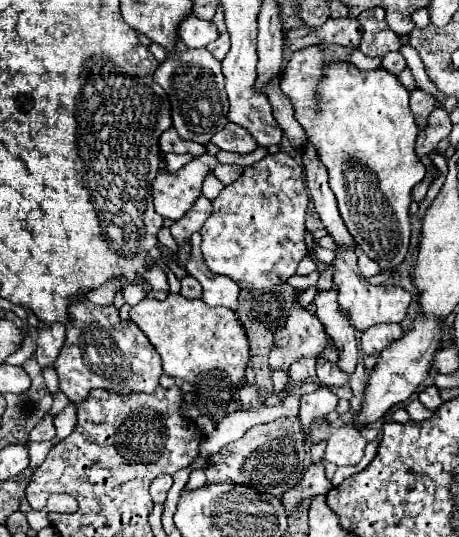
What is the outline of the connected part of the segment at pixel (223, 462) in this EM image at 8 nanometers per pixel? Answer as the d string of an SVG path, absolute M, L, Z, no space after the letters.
M280 417L272 423L254 425L238 439L236 445L228 445L220 451L220 457L208 461L206 469L206 485L214 483L242 483L260 493L270 493L282 497L282 493L290 491L304 473L304 433L300 433L300 421L296 417Z

